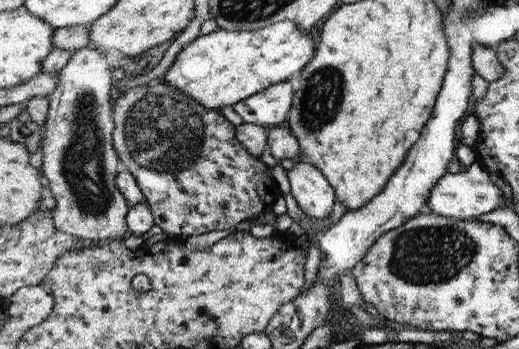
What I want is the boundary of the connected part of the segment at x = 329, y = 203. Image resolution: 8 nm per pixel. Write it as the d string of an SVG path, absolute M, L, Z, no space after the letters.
M298 159L288 171L288 179L292 196L307 215L317 219L329 216L335 207L336 193L318 167L309 160Z

